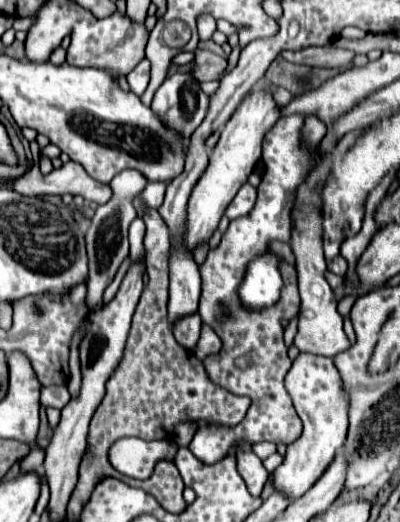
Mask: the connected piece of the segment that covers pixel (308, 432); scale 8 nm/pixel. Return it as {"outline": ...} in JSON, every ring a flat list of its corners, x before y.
{"outline":[[299,353,285,377,285,387,293,399,299,419,303,421,303,435,287,447,287,455,283,463,273,471,273,475,275,489,285,491,289,499,295,501,323,475,327,465,333,461,337,449,343,447,347,435,349,401,343,389,341,375,333,359,329,357]]}

